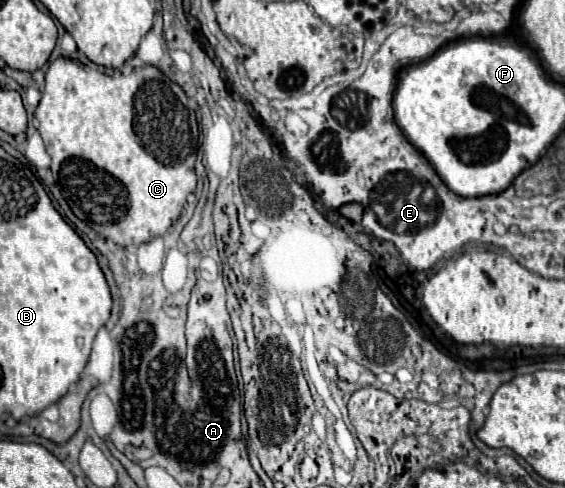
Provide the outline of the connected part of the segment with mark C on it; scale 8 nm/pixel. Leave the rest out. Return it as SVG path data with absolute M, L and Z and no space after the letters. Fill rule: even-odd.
M57 58L51 62L47 74L45 74L45 88L43 88L43 96L41 102L35 110L35 118L39 120L39 134L45 140L45 148L51 156L51 172L61 188L63 198L67 200L67 204L71 206L73 214L77 218L81 218L87 226L91 226L95 232L99 232L101 236L113 240L119 246L139 246L143 242L149 242L155 236L163 236L169 226L173 224L175 218L179 218L187 196L195 190L197 178L195 178L195 158L197 158L197 138L199 138L199 130L197 130L197 120L195 120L195 110L189 106L189 98L183 92L183 88L179 84L175 84L171 78L167 78L159 68L155 66L141 66L139 72L131 72L131 74L115 74L113 76L110 69L104 72L98 68L89 68L77 60L69 60L69 58Z

